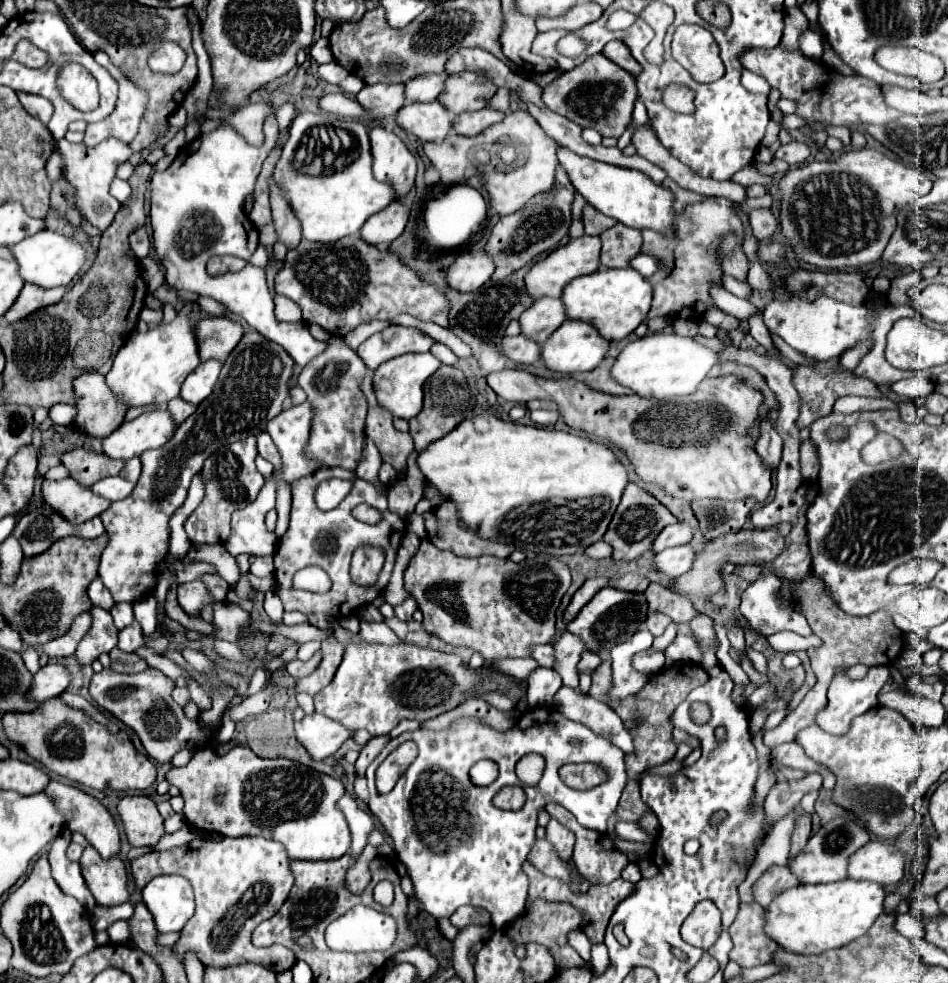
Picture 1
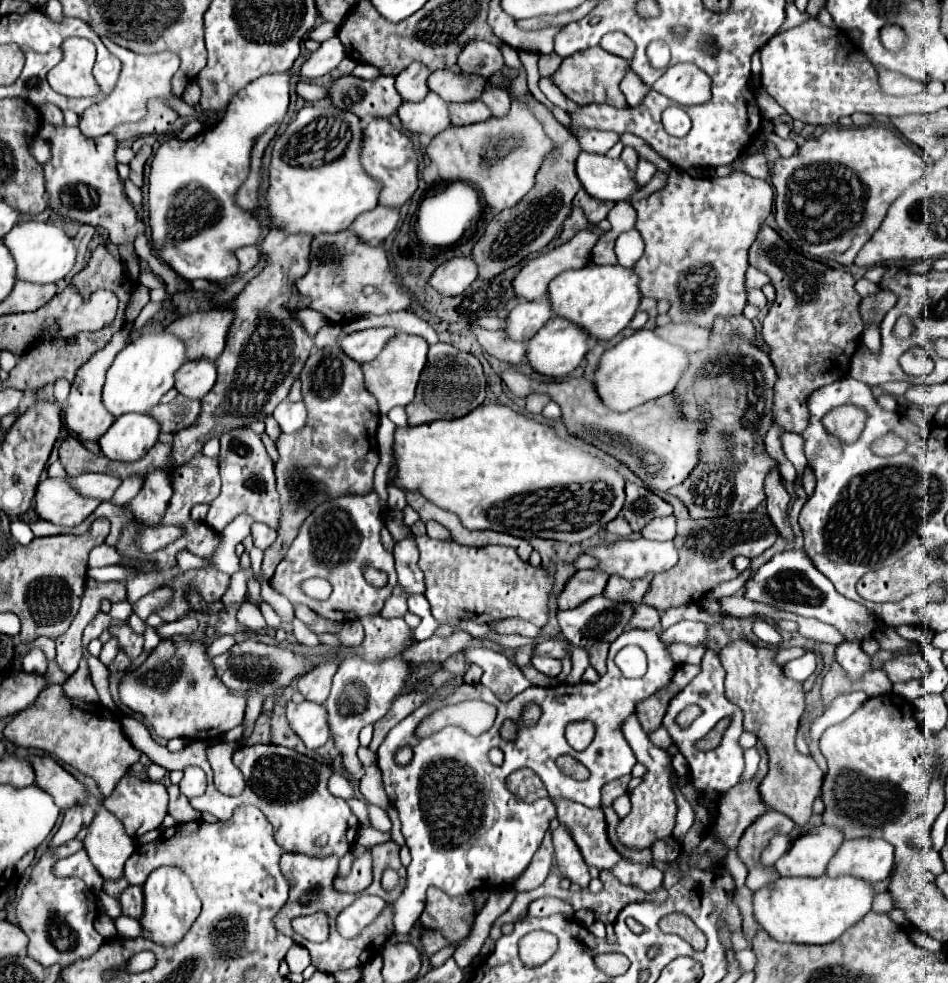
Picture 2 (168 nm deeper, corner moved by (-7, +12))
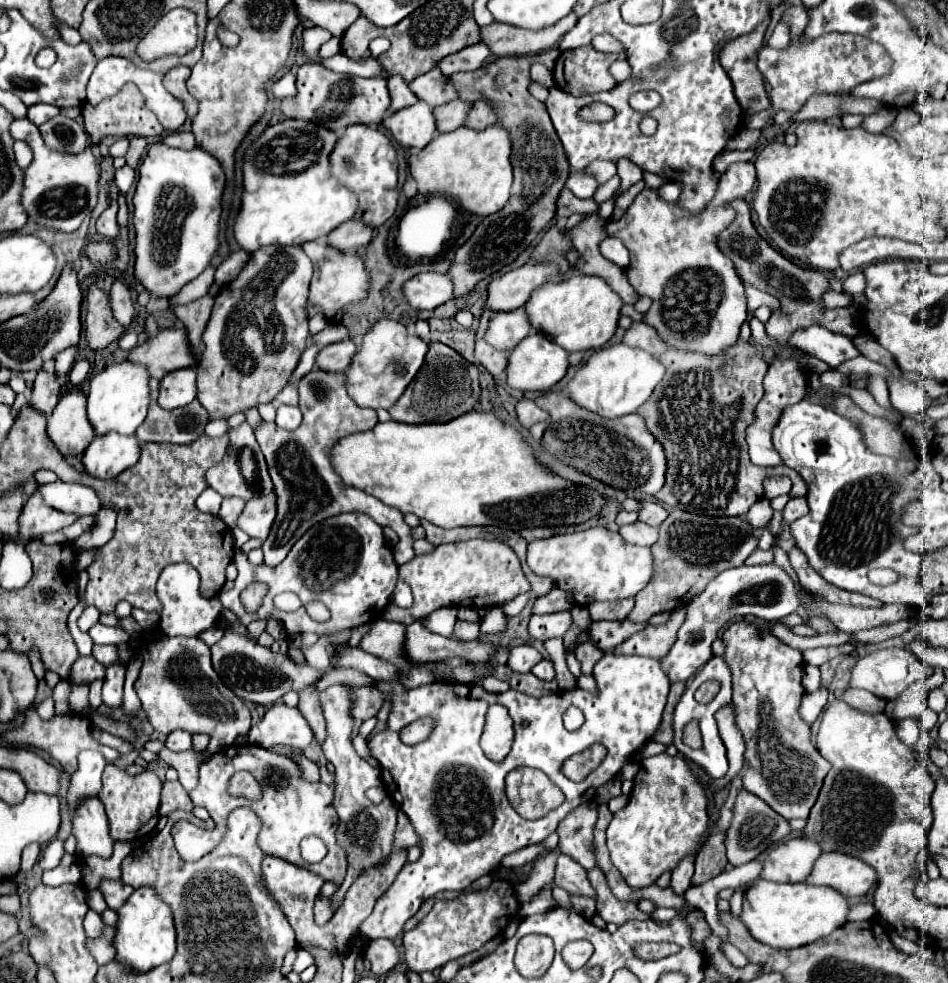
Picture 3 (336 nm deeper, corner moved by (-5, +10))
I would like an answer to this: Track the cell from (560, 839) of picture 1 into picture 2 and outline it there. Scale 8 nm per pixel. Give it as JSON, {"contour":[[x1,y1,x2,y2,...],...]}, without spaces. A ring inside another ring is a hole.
{"contour":[[559,825,553,831,553,845,555,845,555,859,557,859,559,873,563,877,571,879,571,883,587,887,591,881,589,867,587,867,581,851,577,849,577,845,565,825]]}

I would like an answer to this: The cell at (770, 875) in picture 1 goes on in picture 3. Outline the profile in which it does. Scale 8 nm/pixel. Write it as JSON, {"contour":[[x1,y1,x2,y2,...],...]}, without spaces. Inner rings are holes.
{"contour":[[741,789,737,793,737,801,733,807,733,819,725,833,725,847,727,847,727,859,731,865,743,865,747,861,753,861,759,857,765,849,771,847,771,843,779,841,781,837,787,837,791,833,791,827,785,817,777,815,763,799,757,799,757,795,747,793]]}

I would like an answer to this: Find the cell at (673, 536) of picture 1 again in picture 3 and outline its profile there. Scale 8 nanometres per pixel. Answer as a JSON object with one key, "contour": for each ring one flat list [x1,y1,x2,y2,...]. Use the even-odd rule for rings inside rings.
{"contour":[[641,521,619,527,621,539,625,539,625,543,633,543,633,545,651,545,657,541,657,533,659,531,655,527,641,523]]}

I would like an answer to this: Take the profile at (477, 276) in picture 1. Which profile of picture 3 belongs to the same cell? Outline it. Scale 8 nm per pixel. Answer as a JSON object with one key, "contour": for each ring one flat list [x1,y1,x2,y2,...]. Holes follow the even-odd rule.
{"contour":[[419,273,405,281,403,295,413,309,429,311,453,299,453,283,441,273]]}

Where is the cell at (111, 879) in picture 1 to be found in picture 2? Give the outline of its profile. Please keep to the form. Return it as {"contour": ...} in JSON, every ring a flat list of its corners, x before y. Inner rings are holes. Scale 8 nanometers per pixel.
{"contour":[[105,807,99,809,87,827,83,843,91,863,107,881,123,877,123,865,135,851,135,841,125,833,123,823,119,823]]}

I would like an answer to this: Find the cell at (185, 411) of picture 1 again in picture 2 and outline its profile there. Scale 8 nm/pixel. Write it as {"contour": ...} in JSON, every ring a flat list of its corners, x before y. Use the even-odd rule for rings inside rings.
{"contour":[[177,395,167,405,155,405,151,409,151,415,161,423,163,433,173,435,173,433,189,427,197,419,199,409,201,409,199,399,189,399,189,397]]}

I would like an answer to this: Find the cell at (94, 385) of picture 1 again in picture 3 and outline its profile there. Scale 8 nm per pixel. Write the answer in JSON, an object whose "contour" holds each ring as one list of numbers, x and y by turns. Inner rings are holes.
{"contour":[[71,387,47,417,47,439,63,457,81,455,95,437,85,407,85,393]]}

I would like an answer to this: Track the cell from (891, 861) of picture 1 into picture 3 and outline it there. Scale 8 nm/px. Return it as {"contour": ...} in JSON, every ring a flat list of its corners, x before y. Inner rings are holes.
{"contour":[[837,851,823,853,813,865,813,871,809,873,809,879,807,879,807,883,813,883,813,885,833,887,835,891,841,891,841,895,845,897,865,895,875,881,877,881,877,875,873,867,863,863,861,859,855,859]]}

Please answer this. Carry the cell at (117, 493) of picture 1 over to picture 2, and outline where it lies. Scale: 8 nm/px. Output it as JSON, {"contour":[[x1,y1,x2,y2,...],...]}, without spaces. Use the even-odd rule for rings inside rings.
{"contour":[[85,473,79,477,69,477,71,485,85,497,95,497,101,501,109,501,117,487,121,485,119,477,105,475,105,473]]}

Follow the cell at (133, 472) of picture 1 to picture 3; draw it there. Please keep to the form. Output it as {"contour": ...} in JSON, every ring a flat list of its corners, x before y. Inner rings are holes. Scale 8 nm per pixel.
{"contour":[[101,509,101,511,97,511,95,519,97,519,97,523,93,523,91,531,85,531,85,535,79,535,77,539,69,541,69,545,77,553,87,551,87,549,99,549,113,537,113,531,115,531,115,511]]}

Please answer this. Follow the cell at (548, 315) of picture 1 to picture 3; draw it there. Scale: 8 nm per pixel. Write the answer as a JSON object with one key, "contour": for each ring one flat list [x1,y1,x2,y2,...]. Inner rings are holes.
{"contour":[[523,309,507,311,507,313,495,313,487,325,485,341,491,347,497,347,499,351,513,351,517,343,527,337,531,331,531,323]]}

